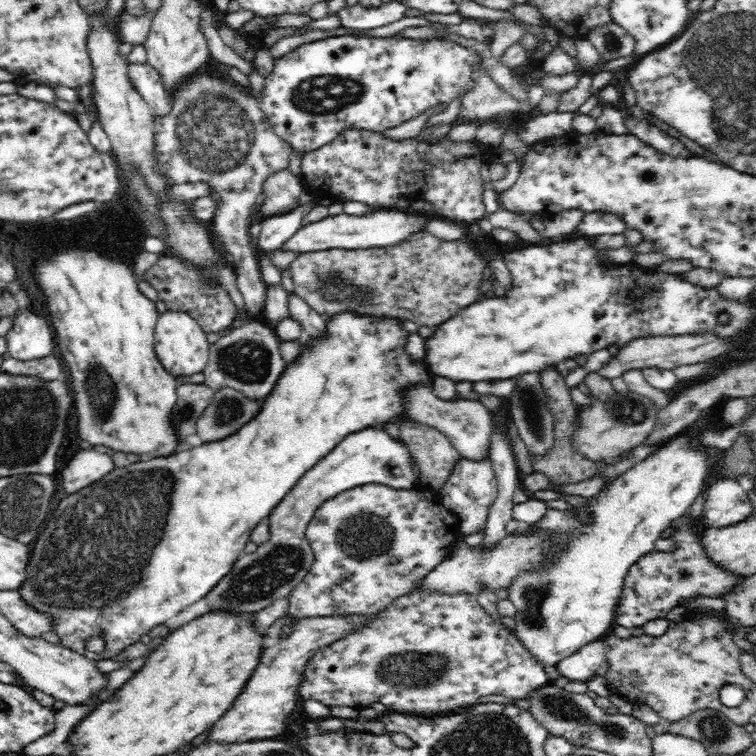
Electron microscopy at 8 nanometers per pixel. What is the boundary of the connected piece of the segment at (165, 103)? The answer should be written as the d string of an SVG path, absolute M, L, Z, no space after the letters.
M132 63L129 66L129 77L142 98L151 106L158 116L171 113L172 99L160 83L160 75L150 63Z

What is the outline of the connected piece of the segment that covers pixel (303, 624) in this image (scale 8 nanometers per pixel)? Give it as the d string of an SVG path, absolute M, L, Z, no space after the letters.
M338 614L297 619L287 638L279 639L264 648L256 668L246 686L236 696L226 714L213 724L206 734L206 743L229 745L249 743L262 739L283 738L284 722L296 710L300 700L299 688L304 678L305 666L322 647L367 627L377 614Z

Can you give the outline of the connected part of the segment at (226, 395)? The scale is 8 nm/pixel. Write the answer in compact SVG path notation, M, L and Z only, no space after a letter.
M222 388L196 420L196 434L204 444L226 439L259 414L261 404L232 388Z

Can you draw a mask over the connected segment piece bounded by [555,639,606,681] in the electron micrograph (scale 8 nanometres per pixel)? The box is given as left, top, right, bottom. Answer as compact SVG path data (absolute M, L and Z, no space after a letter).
M603 640L592 641L585 644L573 656L560 660L557 669L561 676L566 676L570 680L590 680L596 670L606 662L605 644Z

